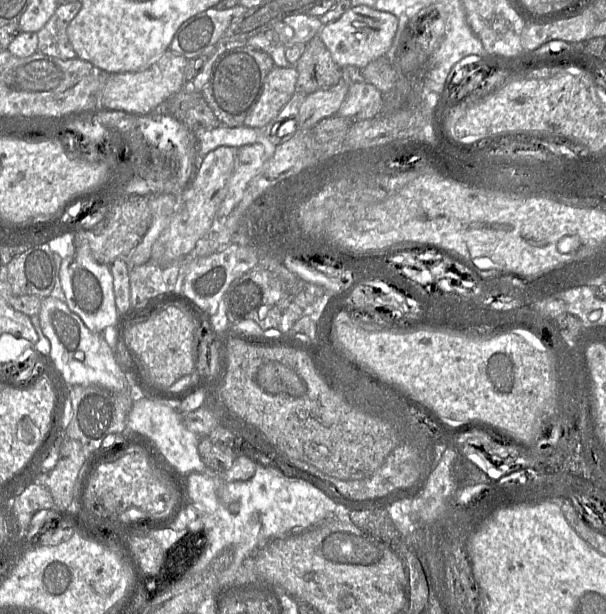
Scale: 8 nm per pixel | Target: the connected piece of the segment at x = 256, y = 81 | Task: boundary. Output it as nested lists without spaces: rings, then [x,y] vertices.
[[[249,46],[230,49],[222,53],[215,61],[209,81],[201,90],[204,100],[212,109],[221,125],[239,127],[254,107],[267,75],[275,67],[268,52]]]

